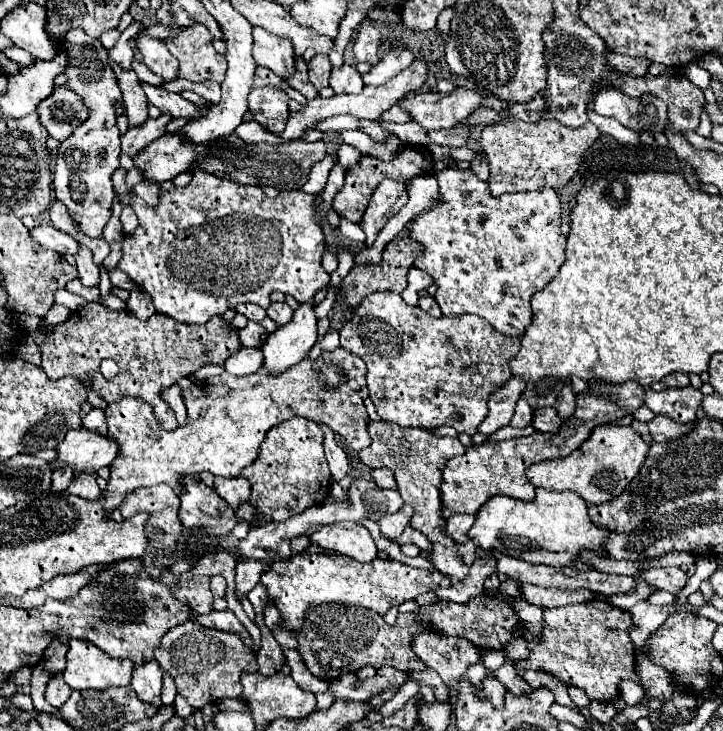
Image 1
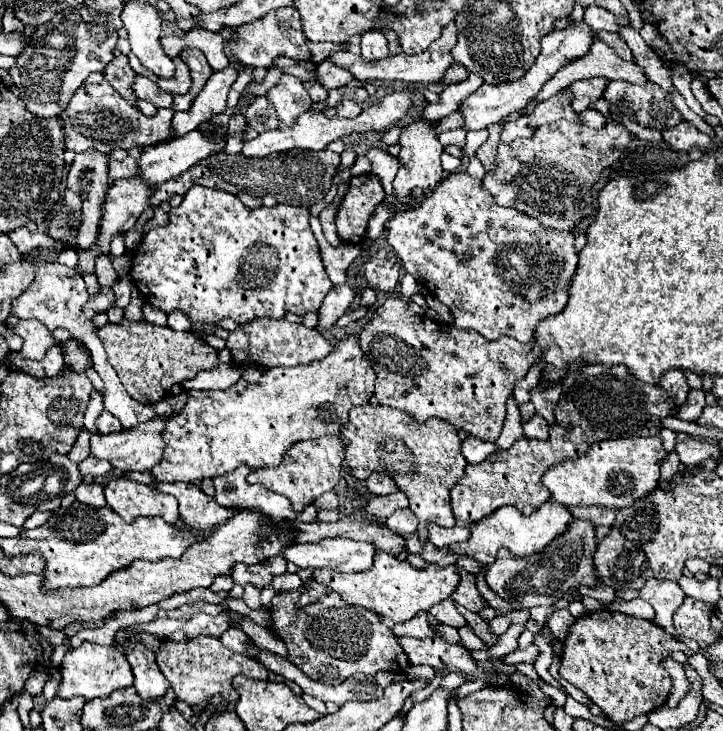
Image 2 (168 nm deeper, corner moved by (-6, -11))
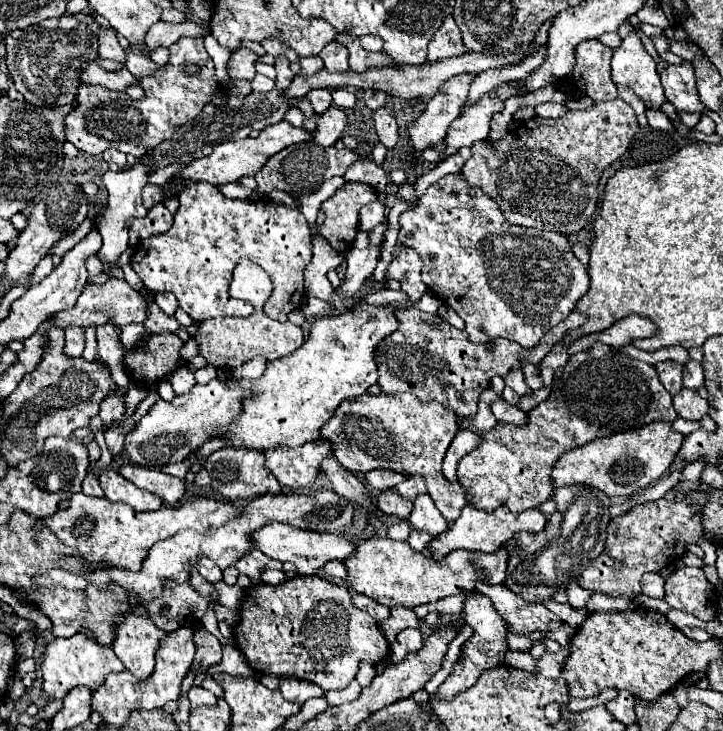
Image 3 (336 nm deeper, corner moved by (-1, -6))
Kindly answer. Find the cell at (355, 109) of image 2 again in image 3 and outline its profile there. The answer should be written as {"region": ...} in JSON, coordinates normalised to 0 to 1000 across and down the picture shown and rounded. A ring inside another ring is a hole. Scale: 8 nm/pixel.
{"region":[[[456,144],[451,155],[445,155],[445,160],[440,163],[440,171],[437,171],[437,185],[434,185],[434,193],[445,201],[456,201],[465,196],[465,190],[473,187],[473,179],[479,174],[479,155],[465,146],[465,144]]]}

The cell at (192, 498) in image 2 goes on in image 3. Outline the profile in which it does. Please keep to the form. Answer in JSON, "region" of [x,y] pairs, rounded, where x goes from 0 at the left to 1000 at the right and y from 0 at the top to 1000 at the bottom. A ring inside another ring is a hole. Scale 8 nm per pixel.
{"region":[[[172,636],[166,642],[166,647],[177,658],[183,658],[188,666],[202,669],[207,674],[216,674],[232,691],[243,691],[249,685],[249,680],[254,677],[254,672],[257,672],[257,663],[254,663],[252,655],[246,655],[241,650],[230,650],[219,642],[202,642],[202,639],[191,639],[191,636]]]}

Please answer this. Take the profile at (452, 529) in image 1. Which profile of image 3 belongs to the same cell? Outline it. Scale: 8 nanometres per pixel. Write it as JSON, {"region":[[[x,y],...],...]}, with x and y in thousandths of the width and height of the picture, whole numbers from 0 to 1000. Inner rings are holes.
{"region":[[[589,674],[578,677],[578,683],[573,685],[573,699],[567,705],[567,715],[573,724],[589,726],[598,735],[606,735],[609,729],[620,726],[620,713],[609,705],[600,685]]]}

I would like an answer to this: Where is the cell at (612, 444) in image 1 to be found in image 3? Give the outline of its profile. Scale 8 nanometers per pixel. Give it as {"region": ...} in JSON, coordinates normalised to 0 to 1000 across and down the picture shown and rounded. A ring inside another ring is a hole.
{"region":[[[899,579],[877,590],[822,601],[791,614],[788,620],[780,620],[772,628],[772,633],[763,639],[766,669],[805,661],[830,669],[841,680],[877,677],[899,661],[910,658],[924,644],[927,633],[941,617],[943,601],[946,595],[929,590],[927,579]]]}

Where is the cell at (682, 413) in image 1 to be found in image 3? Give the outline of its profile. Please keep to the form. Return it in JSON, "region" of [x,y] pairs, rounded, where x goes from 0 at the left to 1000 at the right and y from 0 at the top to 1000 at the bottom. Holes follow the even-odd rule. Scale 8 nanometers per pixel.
{"region":[[[954,491],[946,499],[946,518],[943,521],[946,521],[946,532],[963,535],[965,529],[971,529],[974,527],[974,505],[971,505],[971,499]]]}

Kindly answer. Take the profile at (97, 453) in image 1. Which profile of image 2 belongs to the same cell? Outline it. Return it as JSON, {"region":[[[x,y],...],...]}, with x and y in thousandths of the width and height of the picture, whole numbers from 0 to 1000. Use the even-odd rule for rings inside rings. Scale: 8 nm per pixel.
{"region":[[[217,566],[212,575],[206,575],[201,580],[189,580],[184,585],[178,585],[178,588],[165,591],[165,594],[129,596],[129,602],[126,602],[126,624],[129,627],[145,627],[145,629],[151,629],[167,646],[198,646],[198,643],[209,643],[214,635],[223,632],[225,616],[231,610],[228,602],[225,602],[228,575],[231,572],[237,572],[237,569]]]}

